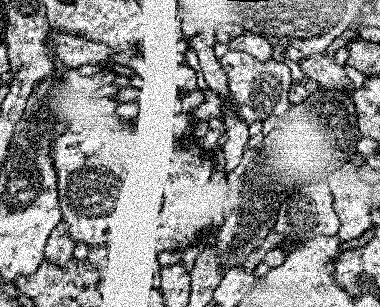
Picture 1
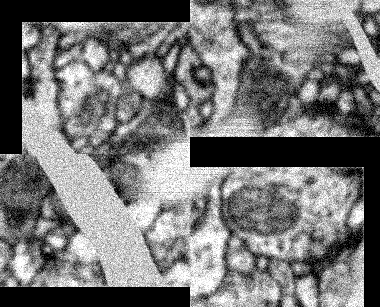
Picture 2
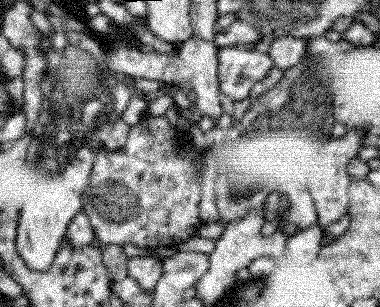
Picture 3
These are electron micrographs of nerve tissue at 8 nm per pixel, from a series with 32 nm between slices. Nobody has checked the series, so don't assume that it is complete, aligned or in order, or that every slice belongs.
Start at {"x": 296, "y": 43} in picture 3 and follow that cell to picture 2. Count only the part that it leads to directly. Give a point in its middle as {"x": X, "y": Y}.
{"x": 150, "y": 79}

